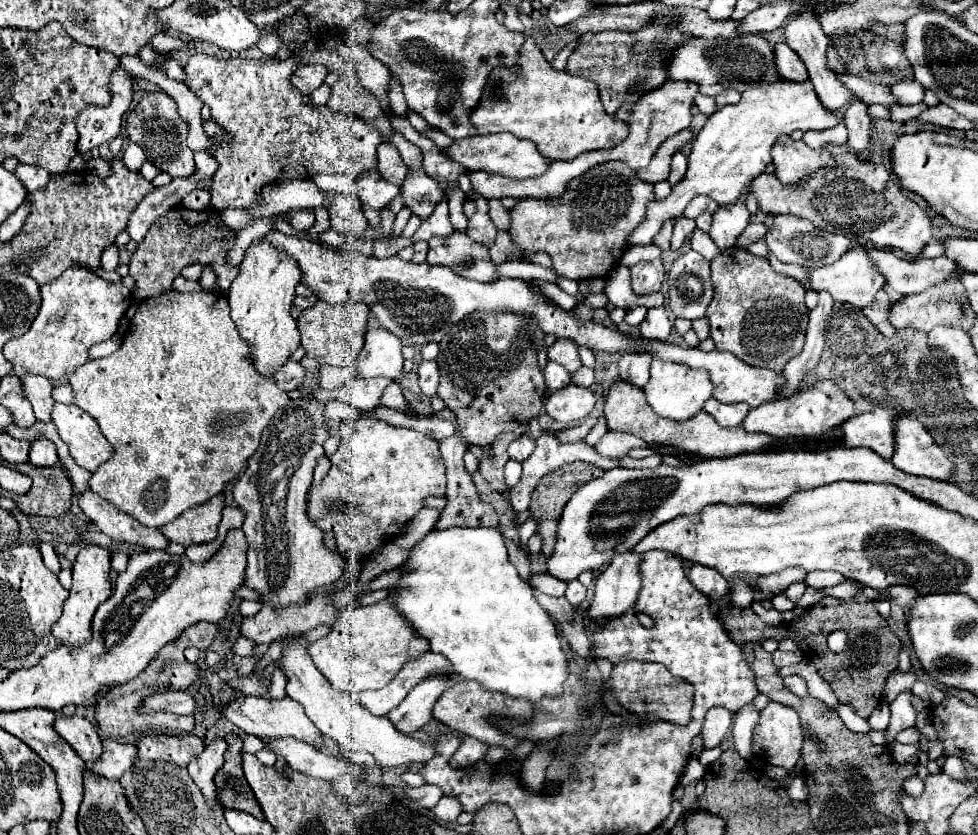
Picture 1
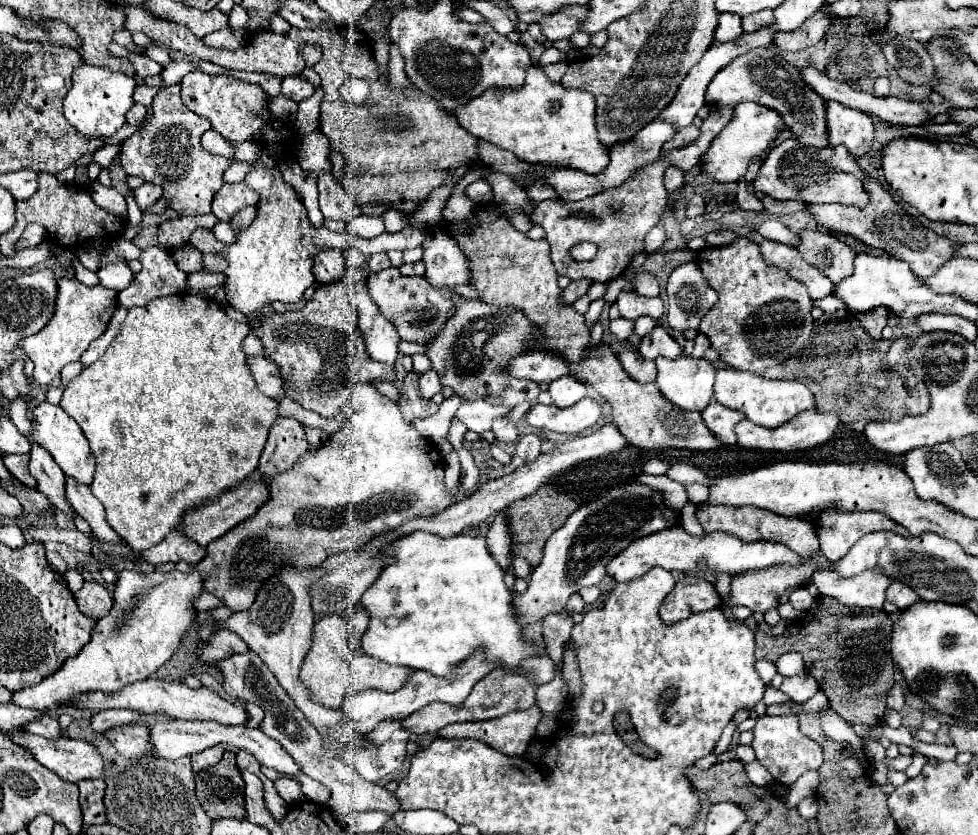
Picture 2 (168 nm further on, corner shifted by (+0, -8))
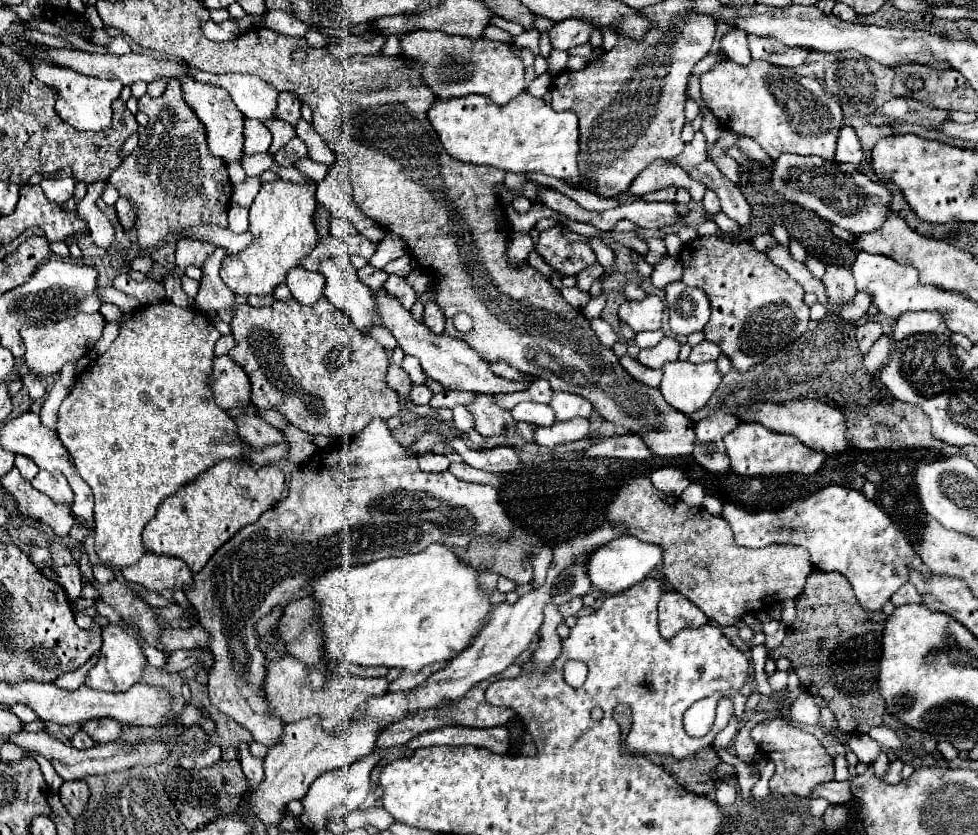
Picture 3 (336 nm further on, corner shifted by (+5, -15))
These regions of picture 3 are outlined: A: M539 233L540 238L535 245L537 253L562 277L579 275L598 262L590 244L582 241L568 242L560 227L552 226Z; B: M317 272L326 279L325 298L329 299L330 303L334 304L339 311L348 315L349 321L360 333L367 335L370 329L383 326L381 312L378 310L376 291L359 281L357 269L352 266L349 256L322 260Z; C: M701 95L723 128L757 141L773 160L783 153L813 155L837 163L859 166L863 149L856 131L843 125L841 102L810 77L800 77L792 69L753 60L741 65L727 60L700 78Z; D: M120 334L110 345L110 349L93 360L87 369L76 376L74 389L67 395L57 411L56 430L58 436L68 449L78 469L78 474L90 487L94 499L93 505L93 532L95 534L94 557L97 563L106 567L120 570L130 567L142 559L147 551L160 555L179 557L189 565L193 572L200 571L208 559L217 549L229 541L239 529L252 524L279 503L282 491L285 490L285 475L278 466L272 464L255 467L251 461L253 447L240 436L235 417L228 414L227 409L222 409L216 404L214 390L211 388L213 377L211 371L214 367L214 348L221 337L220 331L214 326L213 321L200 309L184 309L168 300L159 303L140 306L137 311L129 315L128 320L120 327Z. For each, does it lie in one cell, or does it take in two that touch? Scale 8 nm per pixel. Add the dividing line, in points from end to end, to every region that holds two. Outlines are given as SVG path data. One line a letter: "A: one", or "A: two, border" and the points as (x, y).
A: one
B: one
C: two, border (843, 125), (838, 130), (834, 144), (834, 159)
D: two, border (252, 464), (227, 458), (219, 460), (166, 498), (141, 533), (147, 550)

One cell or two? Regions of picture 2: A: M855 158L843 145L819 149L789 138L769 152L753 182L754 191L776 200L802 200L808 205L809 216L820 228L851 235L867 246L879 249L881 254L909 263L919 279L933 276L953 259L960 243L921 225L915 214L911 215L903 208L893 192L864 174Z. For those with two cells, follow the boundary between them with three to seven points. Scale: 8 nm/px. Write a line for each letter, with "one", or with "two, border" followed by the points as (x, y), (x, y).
A: two, border (865, 174), (862, 183), (869, 198), (869, 203), (865, 207), (838, 202), (808, 205)

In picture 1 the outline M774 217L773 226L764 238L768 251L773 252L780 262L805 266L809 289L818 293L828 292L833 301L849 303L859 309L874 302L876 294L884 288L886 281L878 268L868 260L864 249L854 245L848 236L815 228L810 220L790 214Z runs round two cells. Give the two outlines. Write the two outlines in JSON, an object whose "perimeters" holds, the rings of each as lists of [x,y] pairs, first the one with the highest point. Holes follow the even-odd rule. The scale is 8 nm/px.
{"perimeters":[[[[790,214],[774,217],[773,226],[768,229],[764,242],[768,251],[773,252],[780,262],[799,264],[805,268],[827,267],[827,265],[834,264],[850,247],[854,246],[853,240],[848,236],[815,228],[810,220],[803,220]]],[[[856,245],[850,247],[834,264],[807,268],[807,278],[809,278],[809,289],[814,292],[828,292],[833,301],[849,303],[859,309],[872,304],[878,291],[886,285],[883,274],[868,260],[864,249]]]]}

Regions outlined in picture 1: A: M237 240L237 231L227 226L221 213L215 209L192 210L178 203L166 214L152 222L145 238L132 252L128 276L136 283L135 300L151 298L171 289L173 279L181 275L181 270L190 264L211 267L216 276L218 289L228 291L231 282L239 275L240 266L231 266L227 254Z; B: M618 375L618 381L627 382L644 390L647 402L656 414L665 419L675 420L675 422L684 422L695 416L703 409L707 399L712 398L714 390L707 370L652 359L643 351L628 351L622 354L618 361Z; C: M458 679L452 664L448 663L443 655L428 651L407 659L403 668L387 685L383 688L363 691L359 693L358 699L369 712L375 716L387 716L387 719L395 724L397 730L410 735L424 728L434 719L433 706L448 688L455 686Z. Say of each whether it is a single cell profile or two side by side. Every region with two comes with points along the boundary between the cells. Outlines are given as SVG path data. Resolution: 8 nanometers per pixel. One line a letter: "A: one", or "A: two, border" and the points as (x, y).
A: one
B: two, border (652, 359), (649, 365), (649, 376), (642, 389)
C: two, border (455, 675), (434, 672), (424, 677), (387, 715)

